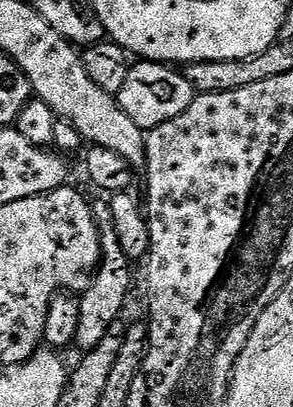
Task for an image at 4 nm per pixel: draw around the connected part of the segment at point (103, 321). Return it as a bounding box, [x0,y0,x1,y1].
[75,196,134,352]

